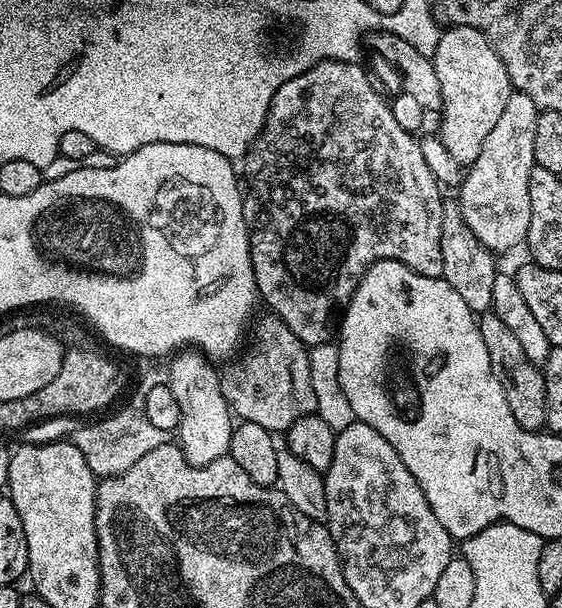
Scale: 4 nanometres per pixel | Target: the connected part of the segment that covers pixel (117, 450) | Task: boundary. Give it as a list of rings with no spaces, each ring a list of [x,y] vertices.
[[[147,359],[142,362],[143,377],[133,397],[120,409],[119,413],[87,425],[71,435],[71,442],[85,456],[89,469],[98,478],[115,477],[123,474],[142,456],[154,448],[166,444],[169,435],[150,422],[146,414],[145,395],[153,386],[167,385],[169,379],[169,363],[159,359]]]

